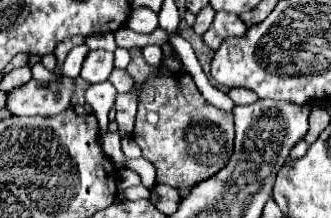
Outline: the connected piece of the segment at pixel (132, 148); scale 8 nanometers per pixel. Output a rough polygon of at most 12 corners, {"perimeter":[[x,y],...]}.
{"perimeter":[[122,138],[126,158],[140,158],[140,148],[132,138]]}

